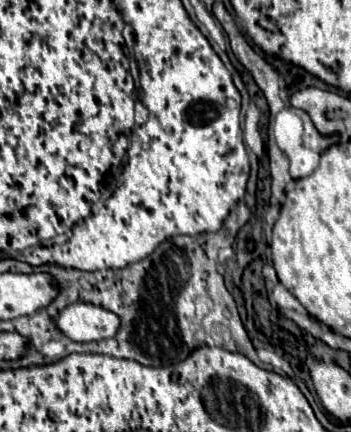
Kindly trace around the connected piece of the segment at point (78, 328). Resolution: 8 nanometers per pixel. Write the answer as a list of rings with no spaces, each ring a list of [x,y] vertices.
[[[69,304],[57,318],[55,326],[75,342],[93,342],[113,338],[119,330],[119,316],[93,304]]]

